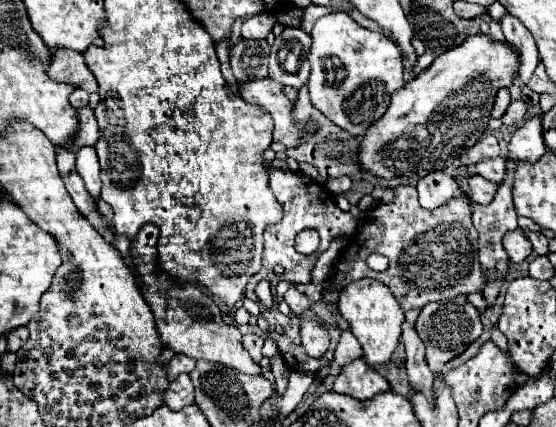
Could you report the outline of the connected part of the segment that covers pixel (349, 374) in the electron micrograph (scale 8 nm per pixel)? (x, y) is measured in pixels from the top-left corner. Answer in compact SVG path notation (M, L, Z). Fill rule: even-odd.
M354 360L352 364L346 364L340 372L340 376L334 382L334 392L352 396L360 402L374 398L380 392L388 392L390 384L388 380L370 368L364 360Z

